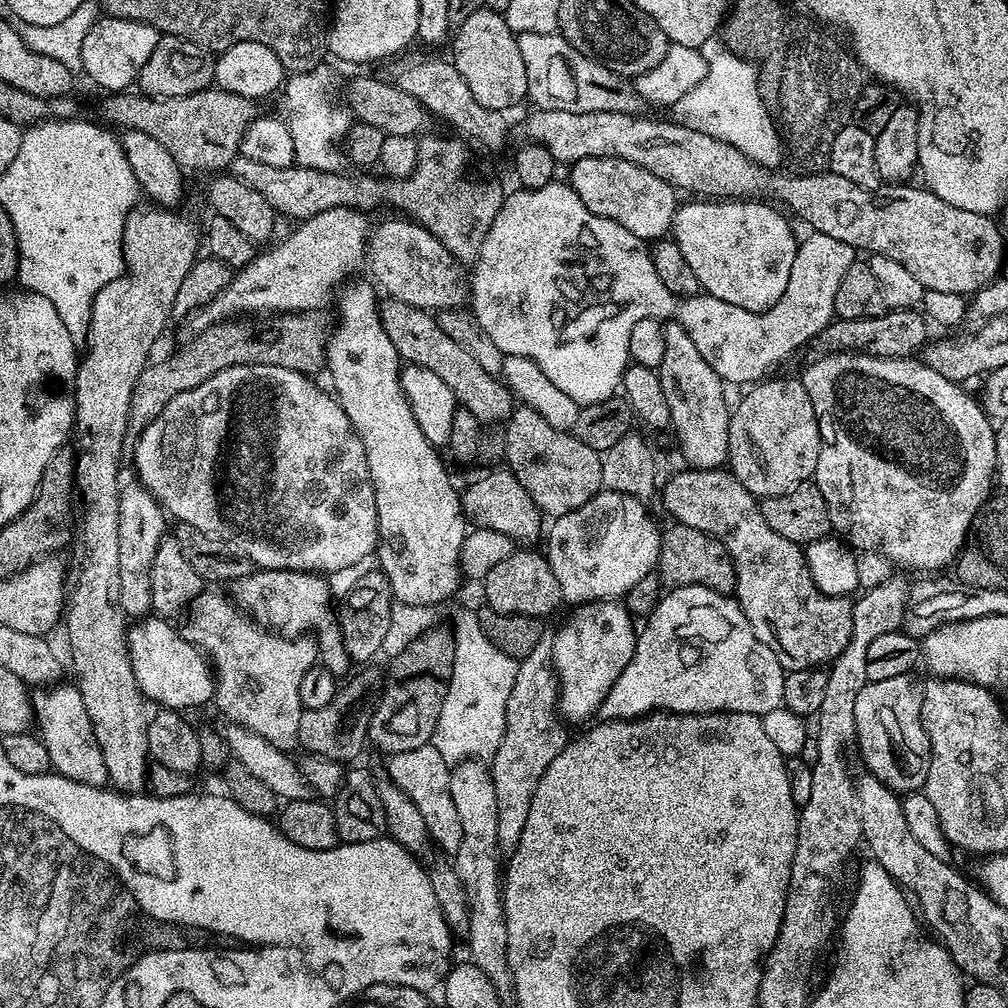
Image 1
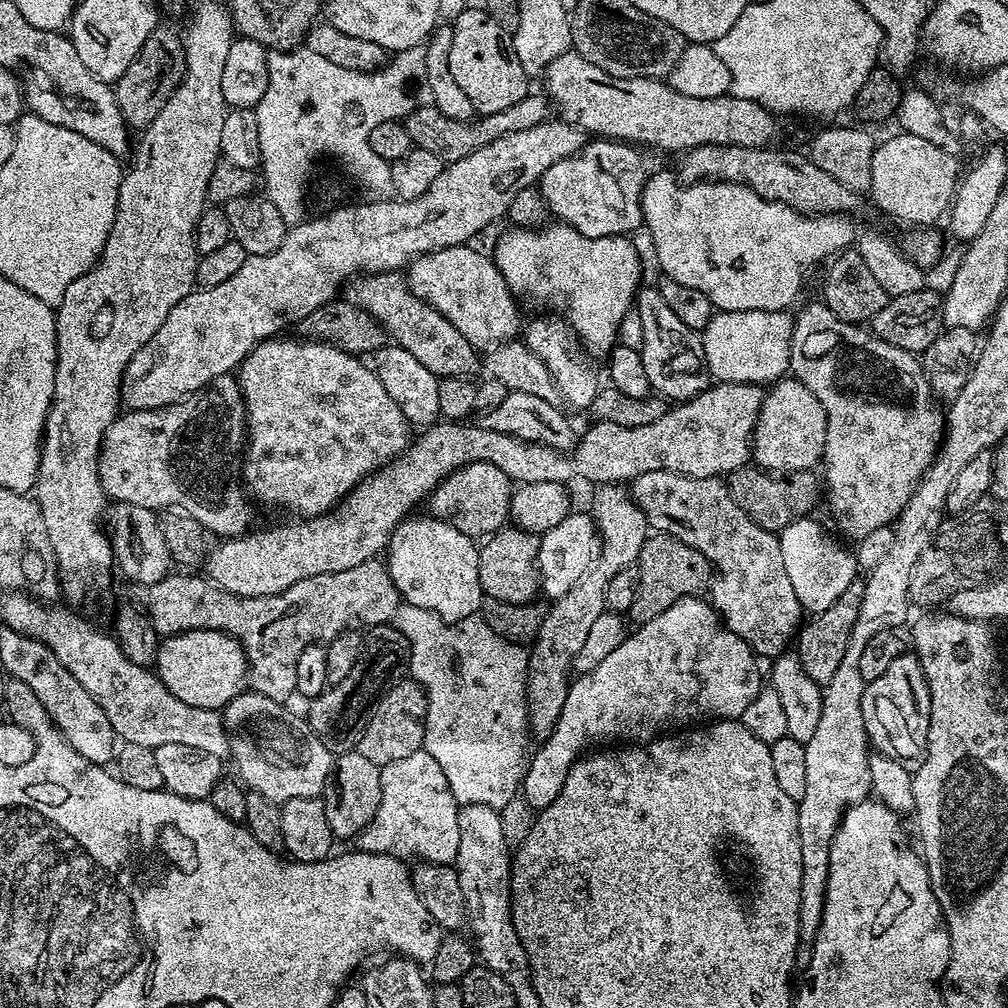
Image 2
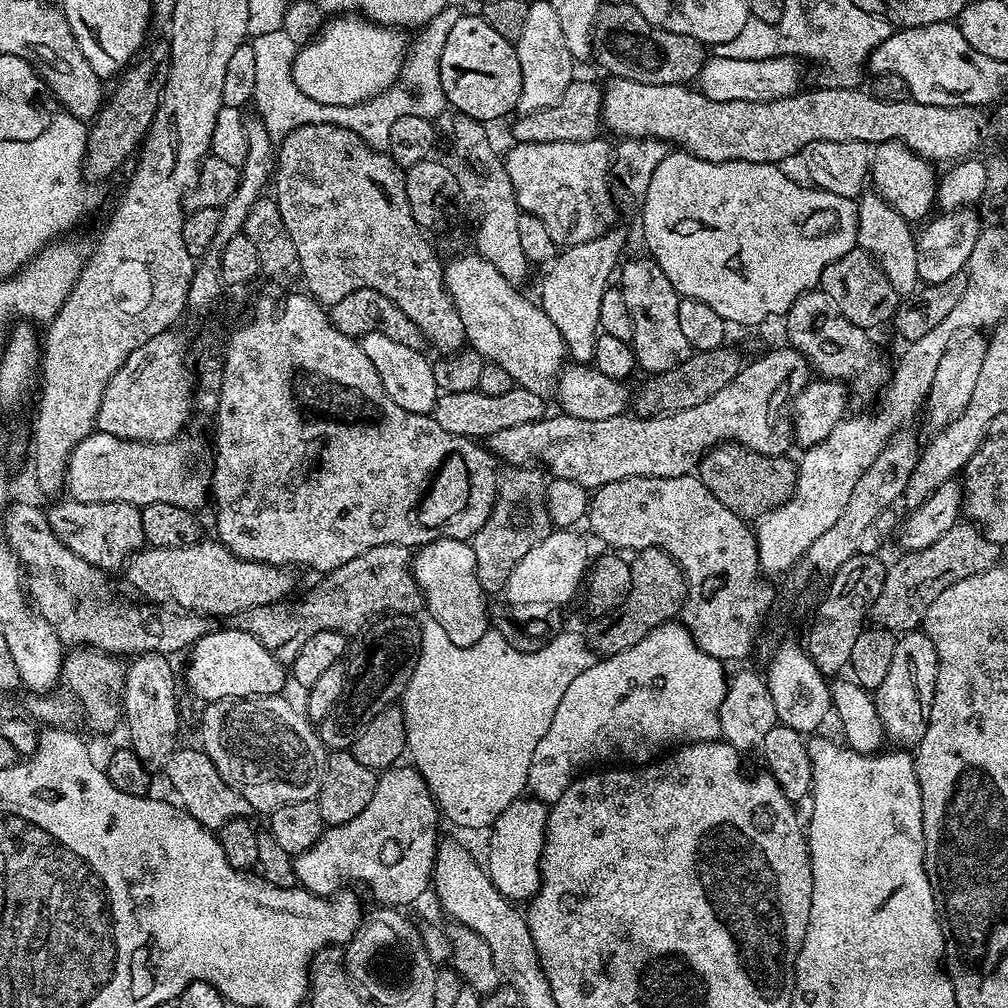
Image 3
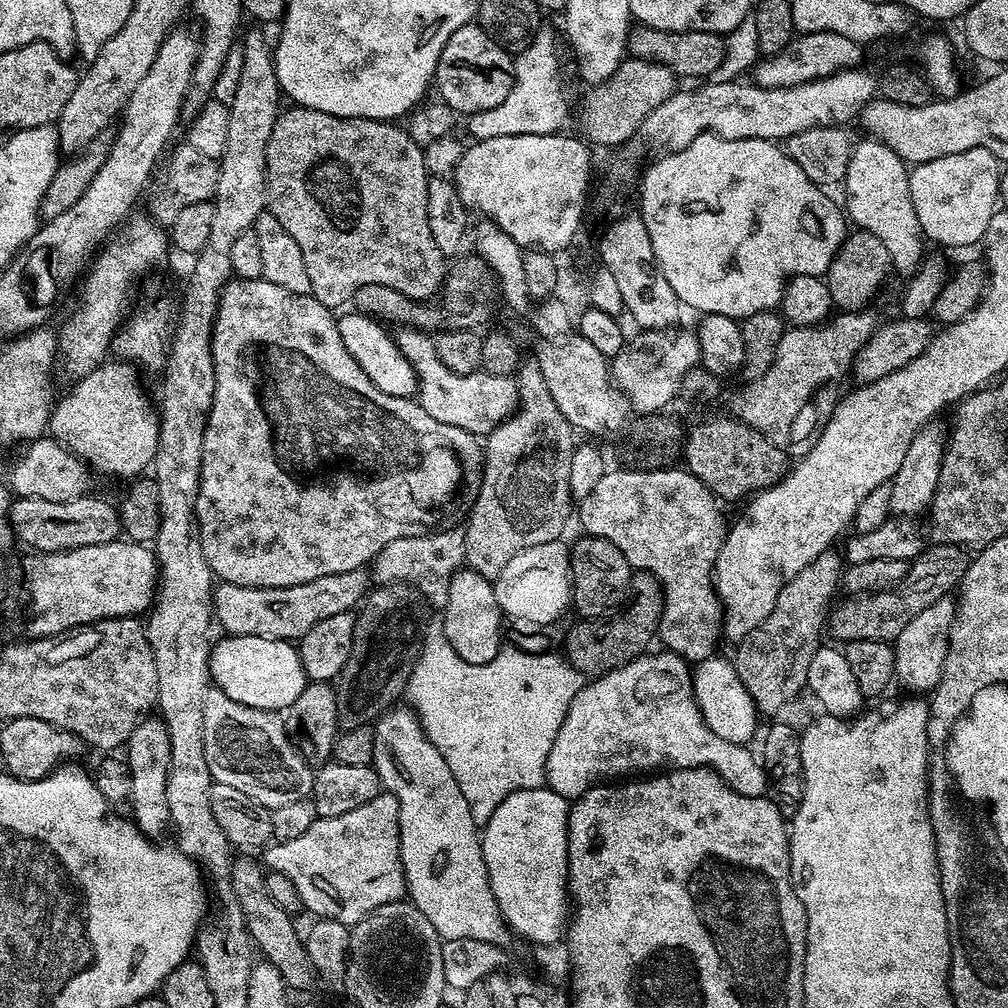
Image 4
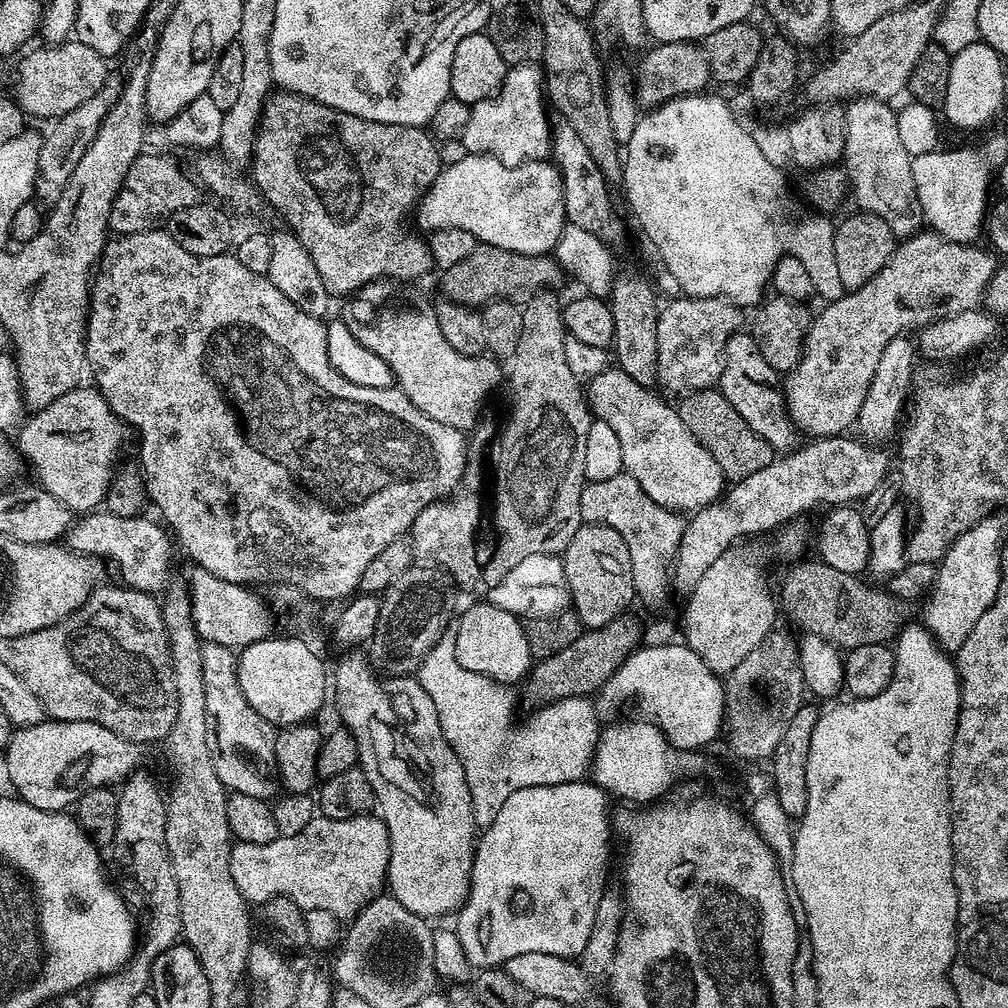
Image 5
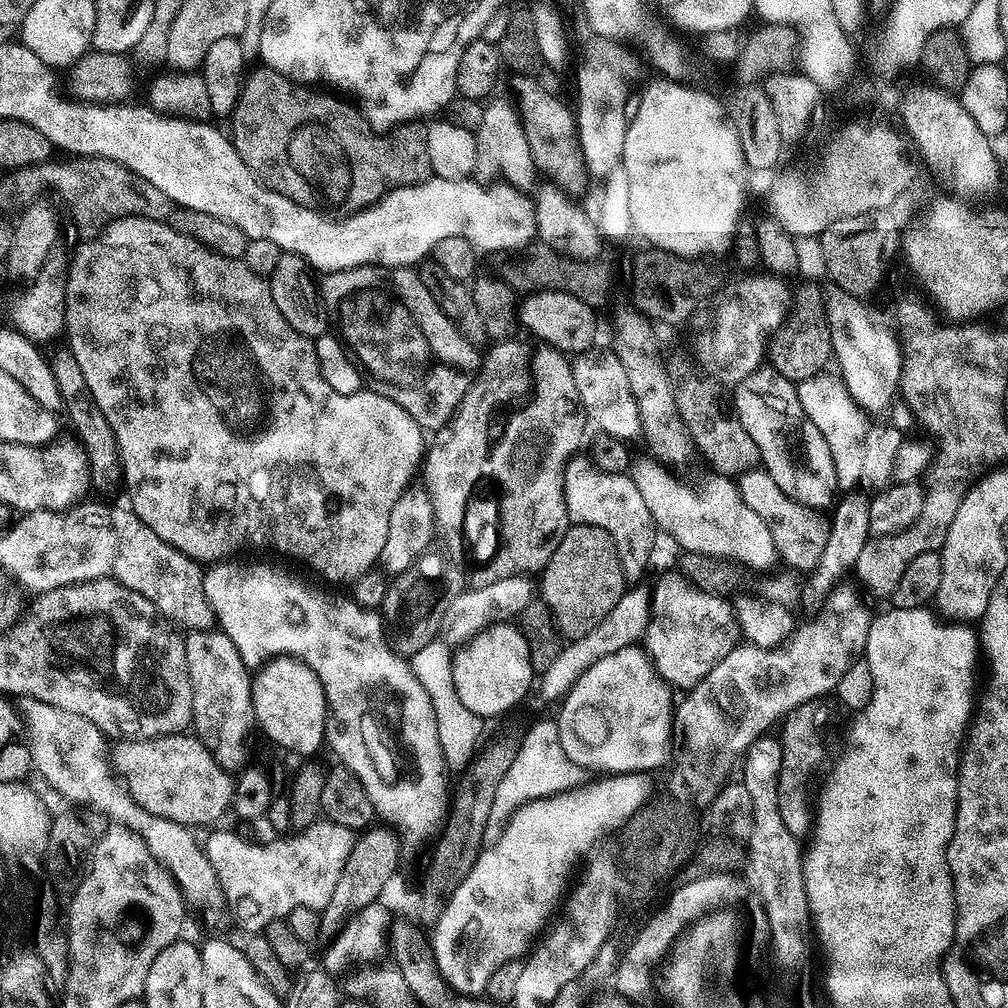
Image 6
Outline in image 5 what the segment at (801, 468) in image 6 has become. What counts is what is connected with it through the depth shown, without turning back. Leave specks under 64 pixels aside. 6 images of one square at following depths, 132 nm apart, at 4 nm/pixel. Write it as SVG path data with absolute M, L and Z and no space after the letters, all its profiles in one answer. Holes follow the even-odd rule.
M747 331L735 332L728 339L724 347L724 369L720 375L718 390L742 414L746 426L754 430L769 444L773 453L785 454L797 447L798 429L786 407L786 397L778 387L778 373L766 362L762 350L754 342L754 338Z

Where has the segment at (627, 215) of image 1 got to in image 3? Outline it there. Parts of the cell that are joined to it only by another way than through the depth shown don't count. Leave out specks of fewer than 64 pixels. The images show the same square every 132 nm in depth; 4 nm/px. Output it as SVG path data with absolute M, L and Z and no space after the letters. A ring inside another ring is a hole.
M604 138L587 140L586 142L546 142L545 144L511 145L508 157L503 157L502 168L513 183L514 194L520 212L529 212L542 222L546 222L546 230L550 230L550 238L557 246L571 246L592 240L613 227L616 208L612 205L612 196L608 193L610 184L610 165L613 145L607 144Z

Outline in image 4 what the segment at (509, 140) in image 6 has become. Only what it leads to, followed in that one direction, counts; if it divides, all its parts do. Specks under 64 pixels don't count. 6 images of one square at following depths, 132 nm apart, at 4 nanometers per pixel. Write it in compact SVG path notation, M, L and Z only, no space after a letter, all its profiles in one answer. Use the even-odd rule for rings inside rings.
M548 26L541 27L526 46L526 50L515 57L514 71L516 77L510 94L506 94L506 102L494 106L494 110L467 117L468 132L473 141L522 134L551 136L563 129L560 127L568 116L568 108L564 105L564 92L560 89L560 56L556 53L556 36Z

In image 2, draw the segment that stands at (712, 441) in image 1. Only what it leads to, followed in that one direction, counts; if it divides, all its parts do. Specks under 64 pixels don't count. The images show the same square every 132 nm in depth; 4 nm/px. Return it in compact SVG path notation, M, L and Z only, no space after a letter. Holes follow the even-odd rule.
M641 287L636 294L634 310L638 318L642 318L640 357L642 366L646 366L646 378L650 378L652 392L669 401L672 399L672 402L683 402L691 400L709 387L710 376L704 362L704 341L697 329L686 326L686 322L674 315L666 298L662 298L659 287Z

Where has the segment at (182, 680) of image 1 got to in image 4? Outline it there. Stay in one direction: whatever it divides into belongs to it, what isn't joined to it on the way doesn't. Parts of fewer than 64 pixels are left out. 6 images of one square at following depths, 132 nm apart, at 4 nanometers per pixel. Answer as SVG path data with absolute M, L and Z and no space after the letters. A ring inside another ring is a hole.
M225 635L223 639L211 645L208 671L211 683L234 698L234 702L279 713L289 708L310 683L295 643L261 636Z

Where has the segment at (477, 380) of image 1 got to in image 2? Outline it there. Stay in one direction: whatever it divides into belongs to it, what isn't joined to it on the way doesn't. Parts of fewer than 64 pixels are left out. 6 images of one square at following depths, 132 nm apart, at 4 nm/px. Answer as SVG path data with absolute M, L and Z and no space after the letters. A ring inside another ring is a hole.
M399 271L364 274L359 277L359 280L360 284L354 285L346 293L347 299L368 311L381 324L387 335L391 337L395 347L410 350L410 354L414 354L414 358L418 358L418 362L422 362L422 366L426 366L426 370L430 370L437 378L445 376L472 378L475 377L476 371L481 371L482 360L477 349L473 348L470 342L466 342L466 338L462 338L462 334L458 334L458 326L451 324L442 313L434 310L434 306L422 302L422 298L418 298L411 292L405 277Z

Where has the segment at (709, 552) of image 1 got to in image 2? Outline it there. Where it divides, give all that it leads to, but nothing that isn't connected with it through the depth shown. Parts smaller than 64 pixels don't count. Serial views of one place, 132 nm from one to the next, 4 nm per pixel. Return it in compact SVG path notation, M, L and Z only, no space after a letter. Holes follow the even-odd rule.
M649 535L645 540L638 561L638 590L630 613L633 625L639 626L653 620L662 610L687 596L700 596L711 585L712 566L700 551L686 546L673 536Z

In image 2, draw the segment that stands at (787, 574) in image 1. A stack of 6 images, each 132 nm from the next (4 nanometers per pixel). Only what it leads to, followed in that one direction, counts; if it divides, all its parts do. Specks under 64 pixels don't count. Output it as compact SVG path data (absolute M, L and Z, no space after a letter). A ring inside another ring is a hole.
M654 470L650 474L642 474L641 476L636 477L635 480L631 481L630 484L630 495L633 500L636 502L636 507L641 508L644 512L644 517L648 519L648 527L649 529L655 530L657 533L663 534L665 536L673 536L674 538L678 538L682 542L686 542L686 546L690 546L691 548L696 548L698 551L701 552L701 554L707 558L708 563L712 566L712 582L710 585L710 593L712 592L712 596L710 595L710 603L713 608L716 609L716 615L720 617L724 627L729 628L730 631L732 631L734 634L738 634L738 638L742 638L745 640L749 646L752 647L753 653L757 657L763 658L763 656L770 656L769 658L776 658L780 656L781 653L785 651L789 646L787 646L788 643L793 643L794 637L797 635L798 629L801 627L802 619L800 620L800 616L802 616L802 609L798 602L798 597L796 594L794 594L794 589L792 586L790 586L790 580L786 576L786 569L785 569L785 563L782 562L782 553L781 553L781 547L779 546L779 535L775 532L768 532L765 528L762 526L758 526L758 522L754 522L752 519L747 516L747 514L744 513L738 506L738 502L734 502L734 498L729 494L728 492L728 485L725 483L723 479L717 478L715 476L711 476L710 478L694 478L693 476L683 476L682 474L678 474L677 472L667 472L666 470Z

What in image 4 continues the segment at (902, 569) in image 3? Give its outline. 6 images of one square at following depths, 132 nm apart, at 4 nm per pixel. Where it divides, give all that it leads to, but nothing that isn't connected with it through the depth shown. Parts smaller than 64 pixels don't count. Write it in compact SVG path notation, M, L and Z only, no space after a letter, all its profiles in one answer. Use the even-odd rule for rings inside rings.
M932 544L925 547L924 551L911 561L908 573L897 580L891 588L881 588L878 592L867 594L852 594L840 605L837 603L830 612L830 632L840 639L840 642L849 640L887 640L895 641L902 630L906 630L906 622L926 606L930 606L936 600L943 600L949 595L948 591L959 585L964 577L970 560L963 547L954 544Z

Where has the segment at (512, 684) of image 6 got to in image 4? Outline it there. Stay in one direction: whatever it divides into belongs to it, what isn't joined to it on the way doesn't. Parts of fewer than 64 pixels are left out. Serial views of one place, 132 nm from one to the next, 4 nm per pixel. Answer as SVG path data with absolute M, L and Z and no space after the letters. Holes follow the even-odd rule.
M471 570L451 573L448 584L448 605L444 608L442 635L454 646L456 655L468 664L485 664L493 660L501 650L500 620L502 613L496 601L496 590L489 577Z

